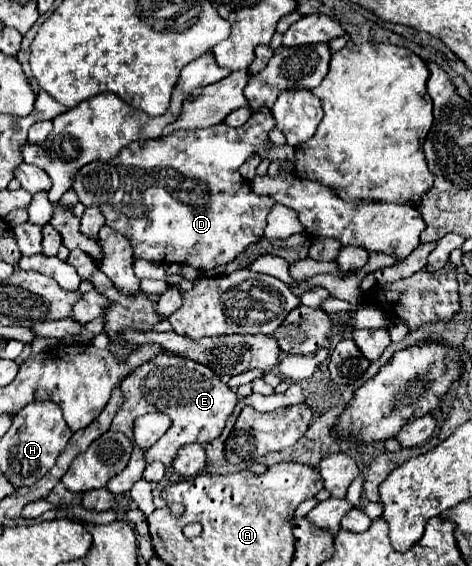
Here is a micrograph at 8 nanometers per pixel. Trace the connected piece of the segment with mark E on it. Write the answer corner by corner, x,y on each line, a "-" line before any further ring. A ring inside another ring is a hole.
158,354
150,362
144,362
134,372
130,372
120,382
120,390
122,390
124,402
118,408
110,430
124,432
130,440
134,440
132,426
140,414
162,412
172,418
172,426
168,428
168,432
154,446
144,450
146,464
160,462
166,466
166,474
172,474
174,458
182,446
194,444
194,442
208,444
208,442
216,440
222,434
226,420
230,418
230,414
238,402
238,394
232,392
214,374
214,370
210,370
208,366
204,366
200,362
180,358
180,356
166,356
166,354

